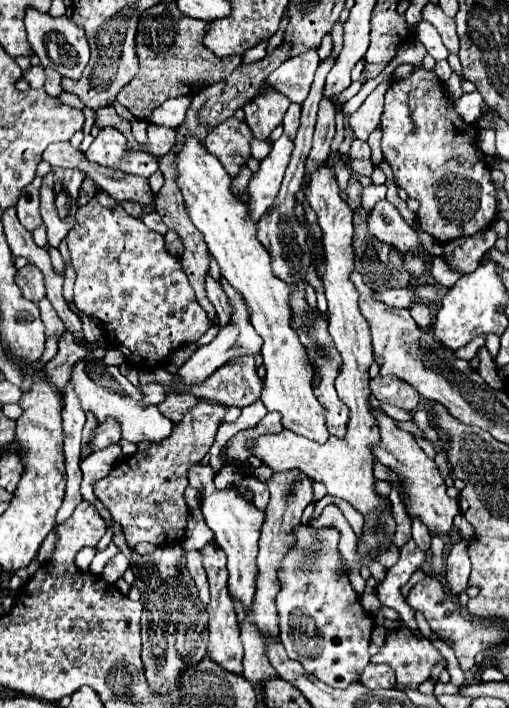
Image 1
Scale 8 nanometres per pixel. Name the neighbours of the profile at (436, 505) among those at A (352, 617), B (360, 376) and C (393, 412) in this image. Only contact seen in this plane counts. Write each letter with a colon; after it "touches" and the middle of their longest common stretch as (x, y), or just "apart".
A: apart
B: touches (377, 432)
C: touches (390, 417)

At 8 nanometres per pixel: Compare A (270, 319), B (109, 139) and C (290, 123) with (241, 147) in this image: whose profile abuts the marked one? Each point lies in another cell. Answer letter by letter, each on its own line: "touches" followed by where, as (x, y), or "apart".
A: touches (217, 160)
B: apart
C: apart

